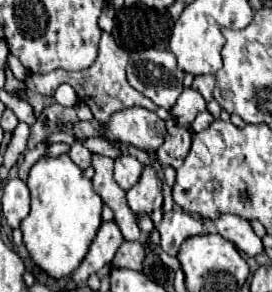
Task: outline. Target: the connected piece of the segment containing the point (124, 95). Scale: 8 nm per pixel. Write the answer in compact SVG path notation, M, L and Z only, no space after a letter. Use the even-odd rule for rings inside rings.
M103 33L101 37L101 43L99 43L99 55L95 59L95 63L85 69L85 71L63 71L63 69L55 69L51 73L45 73L45 75L27 75L27 79L23 81L25 87L33 93L41 93L41 95L49 95L53 97L55 89L61 85L61 83L69 83L75 93L79 95L79 99L91 109L95 121L99 121L101 125L105 125L109 121L109 117L117 111L123 111L127 107L135 107L135 105L141 105L145 109L151 109L151 111L157 111L157 105L141 95L139 91L135 91L129 83L127 83L127 77L125 77L125 67L129 61L129 52L122 46L115 43L115 39L111 37L111 33Z

